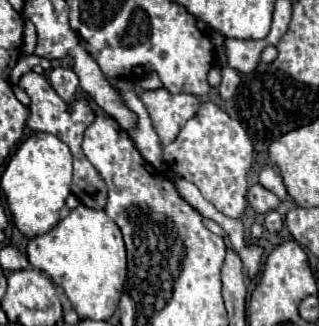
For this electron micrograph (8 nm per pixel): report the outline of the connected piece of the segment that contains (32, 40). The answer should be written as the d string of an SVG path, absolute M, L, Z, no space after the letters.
M25 20L25 40L23 40L23 52L25 52L25 54L33 54L35 44L37 44L37 32L35 32L35 26L33 26L29 20Z

